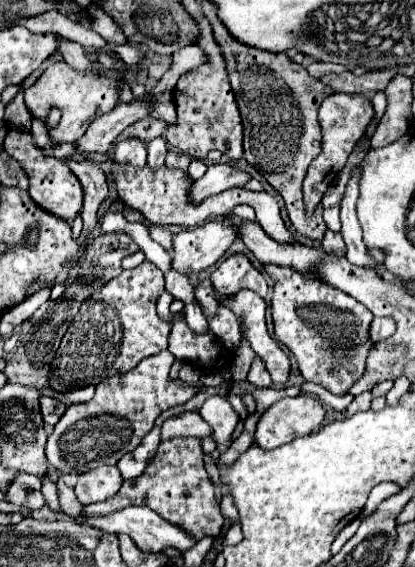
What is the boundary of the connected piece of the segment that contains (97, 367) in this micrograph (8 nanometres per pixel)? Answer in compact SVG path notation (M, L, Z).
M152 262L122 274L104 284L80 306L68 332L64 334L56 360L52 362L48 384L56 392L74 390L72 386L98 384L104 378L130 372L140 360L168 348L170 324L156 316L156 300L164 292L164 274Z

